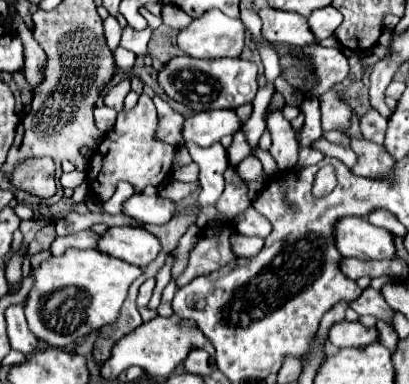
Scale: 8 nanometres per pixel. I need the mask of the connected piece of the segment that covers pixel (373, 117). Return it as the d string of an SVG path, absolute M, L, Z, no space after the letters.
M369 109L369 113L363 115L361 119L361 131L365 139L373 143L383 143L385 131L387 131L387 119L381 117L375 109Z

